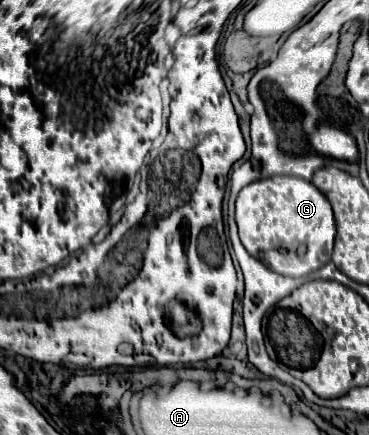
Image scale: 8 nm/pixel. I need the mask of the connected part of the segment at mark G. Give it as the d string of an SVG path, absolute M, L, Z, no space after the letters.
M273 176L247 184L237 196L239 238L249 254L269 270L285 276L307 276L331 260L335 243L335 218L329 200L307 180Z

